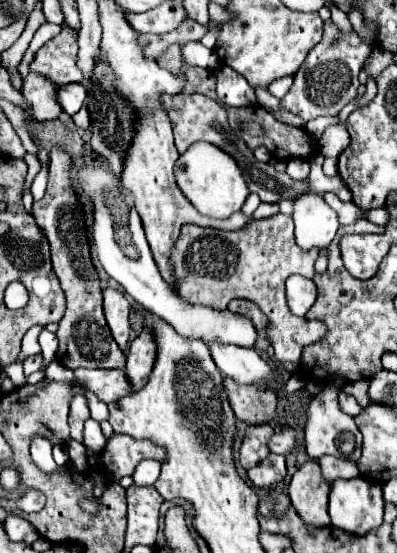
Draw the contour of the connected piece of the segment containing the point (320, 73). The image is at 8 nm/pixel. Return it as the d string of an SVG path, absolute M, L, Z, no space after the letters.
M327 20L323 26L323 40L307 54L305 62L295 74L293 86L283 96L283 108L301 116L305 122L319 116L337 116L339 110L357 96L357 76L371 50L373 44L359 36L355 30L341 32L333 20Z

